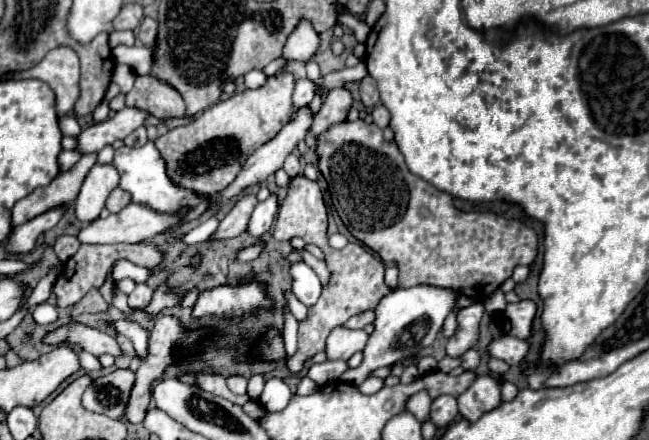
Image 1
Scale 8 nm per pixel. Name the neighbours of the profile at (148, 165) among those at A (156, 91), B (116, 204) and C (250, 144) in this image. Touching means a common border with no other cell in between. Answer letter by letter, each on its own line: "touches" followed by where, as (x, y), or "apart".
A: apart
B: touches (127, 191)
C: touches (167, 171)

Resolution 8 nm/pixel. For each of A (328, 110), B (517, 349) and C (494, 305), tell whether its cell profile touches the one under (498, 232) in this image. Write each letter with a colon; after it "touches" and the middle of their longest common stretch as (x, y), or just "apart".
A: touches (328, 128)
B: apart
C: touches (491, 294)

